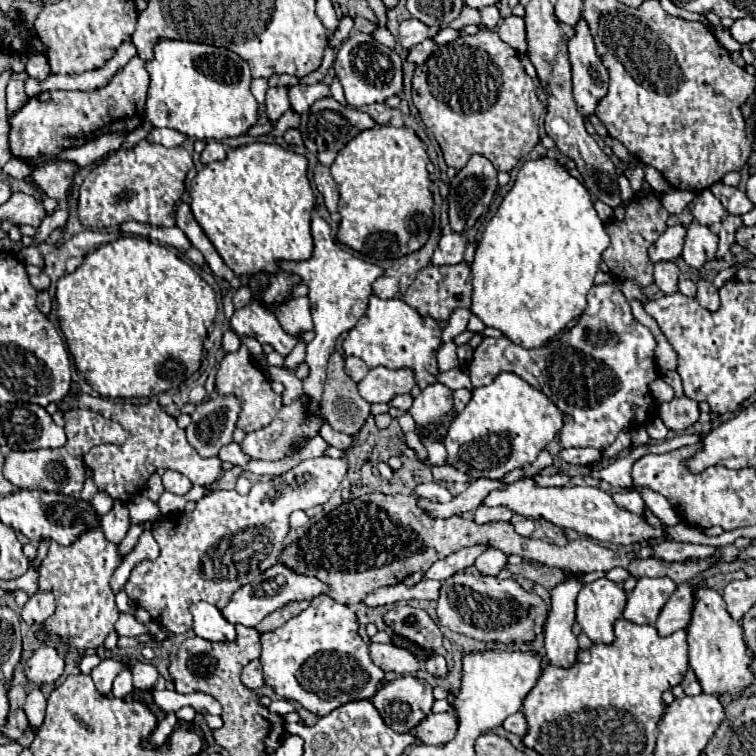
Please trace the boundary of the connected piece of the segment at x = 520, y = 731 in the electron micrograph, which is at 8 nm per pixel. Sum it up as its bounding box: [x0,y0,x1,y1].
[502,712,526,736]

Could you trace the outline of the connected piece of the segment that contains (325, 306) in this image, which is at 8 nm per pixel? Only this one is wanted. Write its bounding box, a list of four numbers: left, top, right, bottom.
[282,214,384,414]

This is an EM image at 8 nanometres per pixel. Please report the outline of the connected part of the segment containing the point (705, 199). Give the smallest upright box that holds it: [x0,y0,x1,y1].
[692,190,728,226]

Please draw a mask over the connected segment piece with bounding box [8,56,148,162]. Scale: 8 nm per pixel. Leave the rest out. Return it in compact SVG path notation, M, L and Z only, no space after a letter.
M136 56L122 70L114 74L114 78L90 92L68 92L68 90L48 90L28 100L28 104L8 118L10 122L10 152L12 156L34 162L40 156L52 156L48 162L58 162L60 152L66 148L80 148L86 142L98 138L100 134L112 132L132 132L144 122L144 104L148 92L148 72L144 62Z

